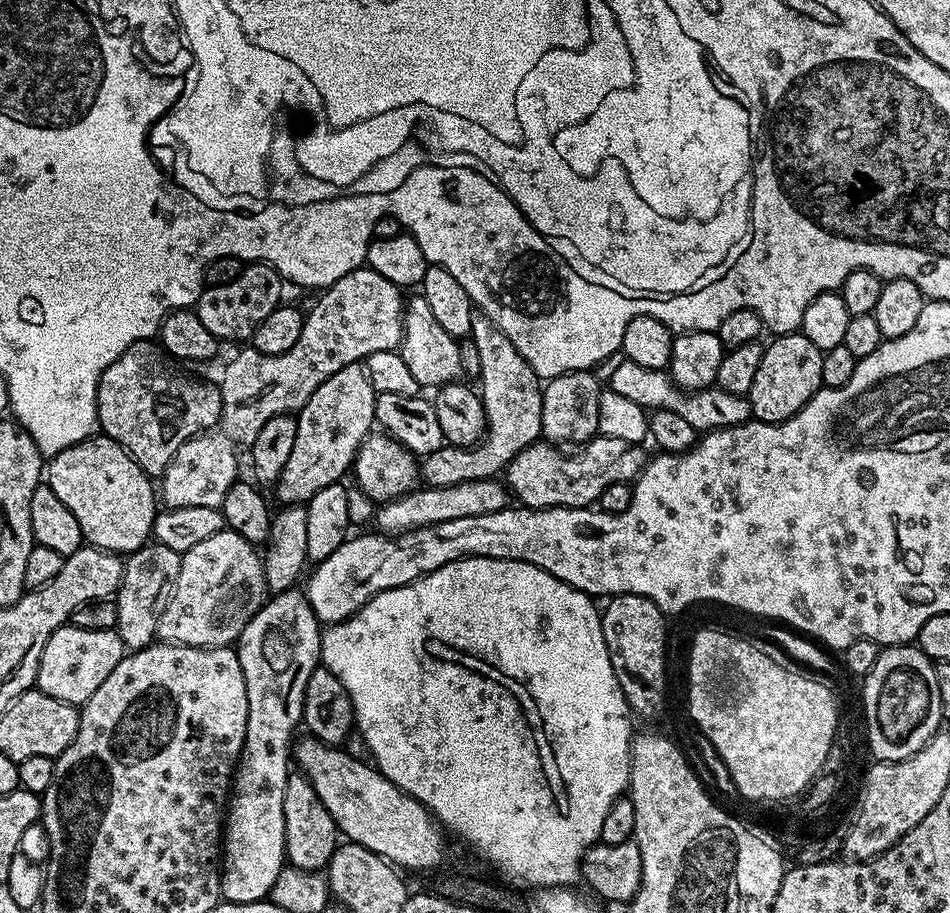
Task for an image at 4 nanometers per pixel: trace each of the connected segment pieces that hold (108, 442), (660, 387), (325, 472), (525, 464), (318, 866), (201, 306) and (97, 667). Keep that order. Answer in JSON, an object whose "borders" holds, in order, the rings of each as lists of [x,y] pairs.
{"borders":[[[[93,435],[51,457],[46,464],[46,482],[78,518],[89,545],[104,552],[131,554],[149,543],[158,511],[153,481],[109,436]]],[[[620,362],[620,365],[612,372],[610,388],[611,391],[623,394],[625,398],[630,398],[633,402],[638,402],[638,406],[646,410],[663,410],[682,414],[682,418],[686,418],[686,422],[690,422],[690,426],[694,426],[700,434],[713,432],[716,428],[738,426],[753,419],[752,407],[747,398],[724,392],[715,386],[687,393],[672,383],[672,377],[667,371],[658,368],[643,368],[637,364]]],[[[363,363],[342,366],[310,398],[296,416],[294,450],[274,485],[284,506],[304,506],[326,486],[343,481],[344,471],[353,467],[358,451],[376,424],[376,391]]],[[[595,435],[567,456],[567,451],[547,442],[535,442],[523,449],[506,467],[507,487],[525,508],[587,508],[600,499],[602,490],[614,482],[635,481],[646,463],[645,449],[622,438]]],[[[299,770],[293,771],[286,782],[286,790],[282,794],[282,818],[284,819],[284,855],[287,863],[302,871],[320,872],[327,869],[330,858],[338,847],[338,829],[334,818],[330,818],[330,810],[322,806],[322,798],[318,798],[314,786]]],[[[248,262],[232,282],[225,285],[207,285],[196,299],[194,310],[202,326],[221,341],[236,340],[239,336],[251,337],[253,330],[270,315],[270,310],[279,308],[285,299],[286,281],[271,264]]],[[[63,626],[54,630],[45,649],[42,650],[41,660],[38,662],[38,672],[35,687],[42,694],[50,694],[50,698],[58,698],[67,704],[84,705],[106,682],[110,670],[122,662],[126,649],[119,632],[111,627],[100,628],[72,628]]]]}

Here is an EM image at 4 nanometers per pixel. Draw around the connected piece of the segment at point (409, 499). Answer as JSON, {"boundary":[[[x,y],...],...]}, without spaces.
{"boundary":[[[486,479],[462,482],[458,485],[433,488],[420,486],[400,496],[396,500],[381,503],[376,512],[376,524],[381,533],[395,534],[409,532],[434,522],[451,522],[453,518],[466,518],[474,514],[494,514],[509,507],[510,492],[499,479]]]}

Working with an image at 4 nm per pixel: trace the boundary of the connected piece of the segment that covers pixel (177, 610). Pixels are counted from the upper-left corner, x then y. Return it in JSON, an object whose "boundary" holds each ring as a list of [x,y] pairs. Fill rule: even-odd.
{"boundary":[[[234,531],[219,532],[182,553],[178,578],[166,610],[162,610],[156,635],[165,644],[227,648],[239,641],[240,631],[254,618],[268,595],[261,553]]]}

